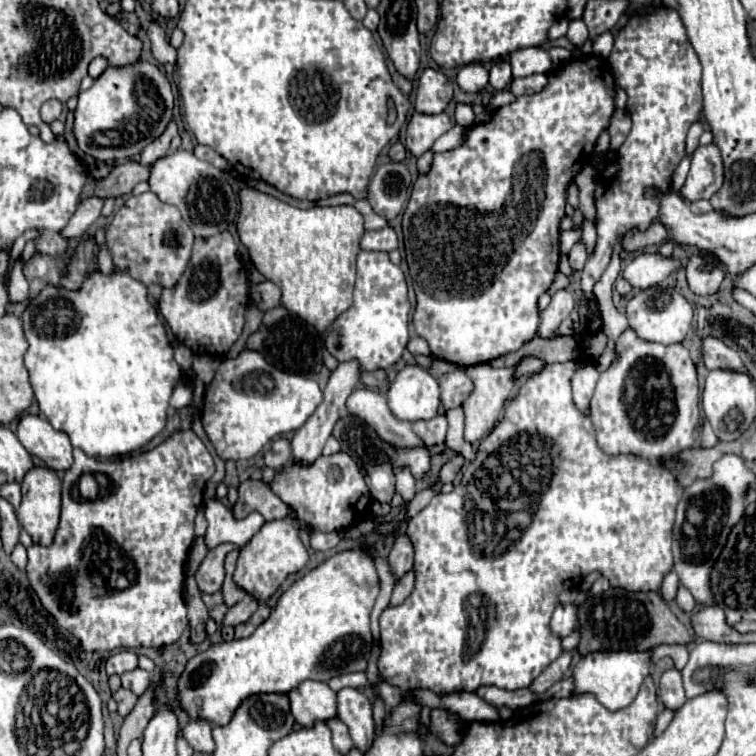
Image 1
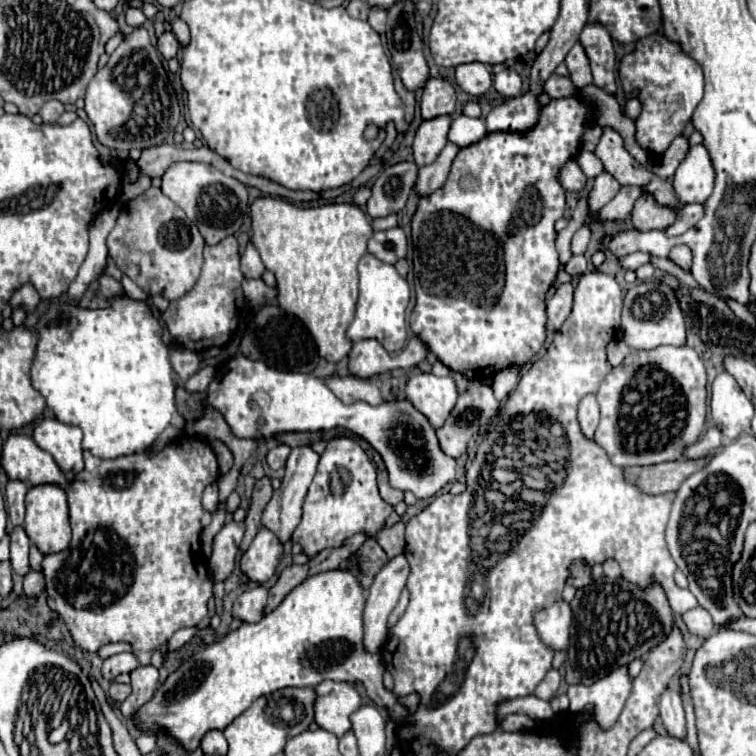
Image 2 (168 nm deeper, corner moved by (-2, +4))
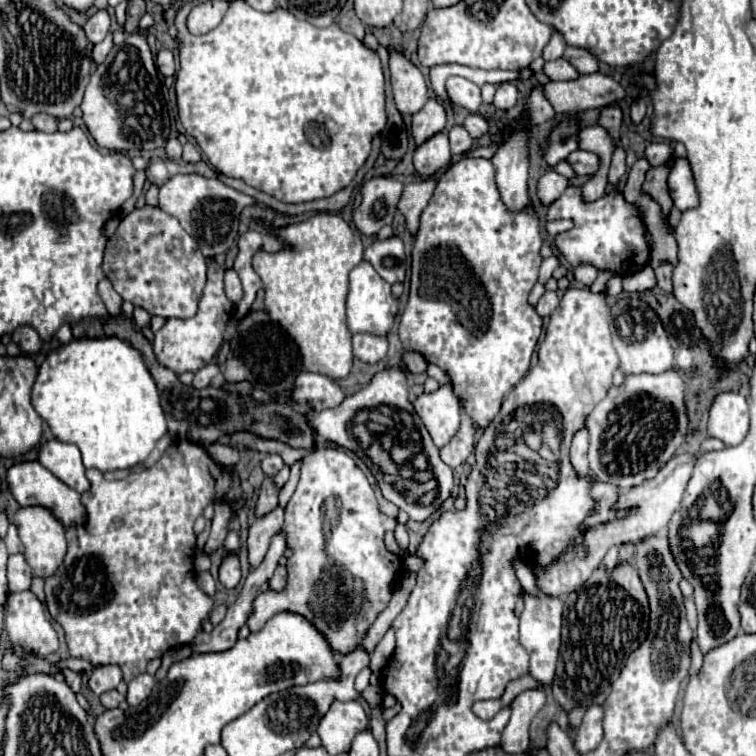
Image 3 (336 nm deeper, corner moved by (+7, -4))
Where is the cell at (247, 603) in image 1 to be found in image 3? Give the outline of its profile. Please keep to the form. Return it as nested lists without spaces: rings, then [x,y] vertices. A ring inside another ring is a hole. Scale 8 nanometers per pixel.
[[[323,447],[309,453],[303,459],[299,485],[285,507],[283,531],[287,533],[287,547],[293,551],[287,559],[287,587],[281,593],[259,593],[253,601],[247,627],[251,631],[259,631],[275,613],[293,611],[311,619],[311,623],[315,623],[315,627],[319,627],[319,631],[327,635],[331,647],[335,647],[335,651],[339,651],[341,655],[351,651],[351,647],[357,647],[365,631],[387,607],[393,593],[391,585],[395,589],[399,581],[401,559],[395,553],[387,551],[383,543],[385,531],[393,531],[395,525],[397,521],[393,517],[387,517],[379,511],[377,499],[365,473],[345,451],[341,451],[339,447]]]

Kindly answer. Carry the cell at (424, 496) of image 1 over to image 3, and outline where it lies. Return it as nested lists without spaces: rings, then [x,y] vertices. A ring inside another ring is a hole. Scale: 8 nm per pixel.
[[[279,565],[273,573],[273,577],[269,579],[269,589],[271,591],[283,591],[285,585],[287,585],[287,571],[283,565]]]

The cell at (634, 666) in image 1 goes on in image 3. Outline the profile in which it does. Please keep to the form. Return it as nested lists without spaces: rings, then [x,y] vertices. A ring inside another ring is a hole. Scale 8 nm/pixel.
[[[593,705],[591,709],[587,709],[583,723],[577,731],[577,737],[573,739],[573,747],[579,755],[593,751],[601,743],[601,739],[603,739],[603,715],[605,715],[605,711],[601,705]]]

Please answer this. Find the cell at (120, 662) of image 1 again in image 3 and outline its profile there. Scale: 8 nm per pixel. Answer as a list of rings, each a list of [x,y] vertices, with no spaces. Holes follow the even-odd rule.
[[[97,665],[89,677],[89,687],[95,695],[111,691],[123,679],[123,671],[119,665]]]

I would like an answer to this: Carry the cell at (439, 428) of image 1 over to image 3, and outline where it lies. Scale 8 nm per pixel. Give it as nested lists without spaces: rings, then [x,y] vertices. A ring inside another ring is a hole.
[[[461,403],[459,407],[461,407],[461,429],[459,429],[459,433],[439,451],[441,459],[443,459],[449,467],[459,467],[459,465],[469,457],[469,453],[471,453],[473,447],[475,447],[475,433],[477,433],[475,429],[477,429],[477,427],[475,427],[471,415],[467,415],[463,403]]]

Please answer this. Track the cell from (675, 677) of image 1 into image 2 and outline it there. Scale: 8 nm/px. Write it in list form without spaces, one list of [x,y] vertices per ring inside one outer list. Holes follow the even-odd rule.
[[[668,689],[662,699],[660,699],[660,717],[664,723],[664,729],[668,731],[668,735],[676,737],[676,739],[686,739],[686,719],[684,719],[684,707],[682,707],[682,699],[676,691]]]

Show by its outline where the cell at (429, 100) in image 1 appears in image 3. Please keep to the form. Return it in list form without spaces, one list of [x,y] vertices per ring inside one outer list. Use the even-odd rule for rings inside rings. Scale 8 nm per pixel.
[[[429,99],[421,111],[417,111],[413,115],[413,123],[411,123],[411,133],[415,143],[423,143],[425,139],[429,139],[431,135],[443,131],[447,123],[447,115],[445,115],[445,107],[437,101],[437,99]]]

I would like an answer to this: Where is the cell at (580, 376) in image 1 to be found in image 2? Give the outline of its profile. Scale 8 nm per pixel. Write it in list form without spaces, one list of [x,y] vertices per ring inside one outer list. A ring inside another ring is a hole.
[[[586,395],[580,401],[578,407],[578,421],[582,427],[582,433],[586,439],[594,439],[594,431],[598,427],[598,419],[600,419],[600,411],[598,411],[598,403],[594,395]]]

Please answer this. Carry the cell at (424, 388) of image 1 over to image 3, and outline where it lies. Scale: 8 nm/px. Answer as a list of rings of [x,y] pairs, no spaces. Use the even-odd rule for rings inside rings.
[[[449,383],[433,393],[421,393],[413,401],[413,407],[437,447],[449,443],[459,429],[459,401]]]

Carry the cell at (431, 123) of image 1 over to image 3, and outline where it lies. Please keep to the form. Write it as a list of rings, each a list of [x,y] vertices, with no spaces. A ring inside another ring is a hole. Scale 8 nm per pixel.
[[[435,133],[415,149],[413,165],[421,177],[429,177],[441,169],[447,169],[449,159],[451,159],[451,151],[449,151],[447,135]]]

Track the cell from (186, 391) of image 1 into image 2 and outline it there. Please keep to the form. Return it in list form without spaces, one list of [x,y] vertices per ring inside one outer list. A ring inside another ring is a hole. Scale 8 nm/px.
[[[206,365],[206,367],[202,367],[196,375],[192,375],[192,377],[184,383],[184,387],[186,387],[188,391],[206,391],[206,389],[208,389],[208,383],[212,381],[212,377],[214,377],[214,367]]]

